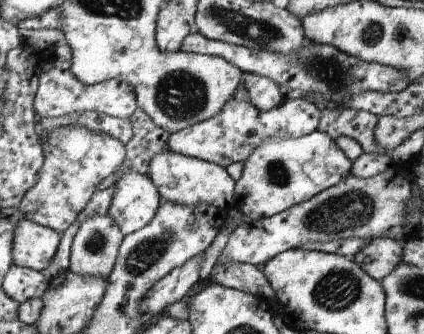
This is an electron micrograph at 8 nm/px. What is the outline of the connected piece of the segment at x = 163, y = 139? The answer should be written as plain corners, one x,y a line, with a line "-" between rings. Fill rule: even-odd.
138,108
129,122
133,125
134,135
127,143
129,154
127,153
124,165
117,172
103,178
97,184
97,191
115,186
127,171
148,174
150,162
166,148
169,148
171,133
153,122
143,109

